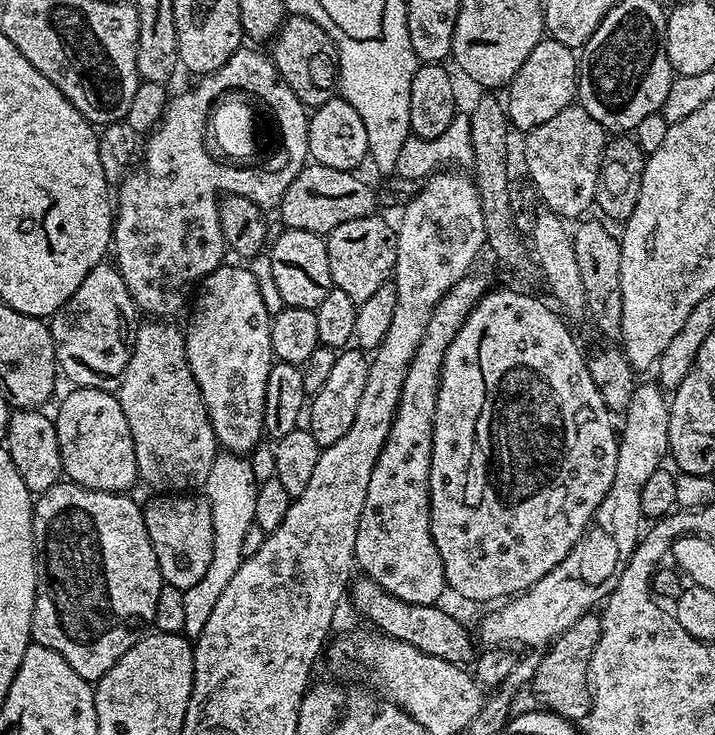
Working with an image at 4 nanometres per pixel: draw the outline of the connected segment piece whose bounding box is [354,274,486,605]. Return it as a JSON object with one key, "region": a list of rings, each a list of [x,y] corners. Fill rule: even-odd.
{"region":[[[469,274],[453,285],[433,309],[420,348],[408,363],[396,417],[374,462],[374,474],[370,474],[366,502],[358,518],[354,560],[359,571],[361,568],[367,579],[378,582],[378,586],[407,604],[435,605],[446,592],[442,558],[432,537],[433,506],[428,490],[434,402],[446,350],[485,292],[483,278]]]}

